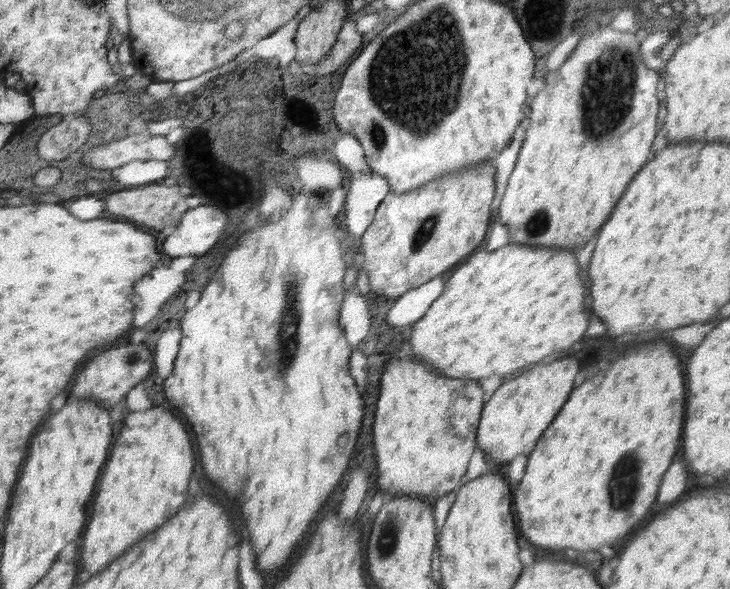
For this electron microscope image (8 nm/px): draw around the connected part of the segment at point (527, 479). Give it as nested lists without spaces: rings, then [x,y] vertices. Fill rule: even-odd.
[[[652,342],[646,346],[636,346],[630,352],[624,354],[622,360],[616,360],[614,364],[608,366],[608,370],[600,370],[594,378],[586,380],[580,388],[576,388],[570,393],[568,400],[560,409],[560,412],[554,417],[552,424],[542,433],[540,440],[536,443],[534,450],[527,456],[525,473],[520,481],[516,492],[512,495],[514,508],[518,512],[520,518],[520,532],[530,544],[540,550],[558,551],[564,548],[572,548],[578,552],[592,552],[598,550],[604,544],[614,546],[620,538],[626,538],[628,534],[632,534],[632,530],[638,530],[652,504],[654,504],[654,496],[658,492],[658,486],[662,482],[662,476],[666,472],[666,468],[672,464],[674,454],[678,450],[680,444],[680,434],[682,434],[682,422],[684,422],[684,378],[682,378],[682,368],[680,368],[680,356],[668,348],[668,344],[664,342]]]

